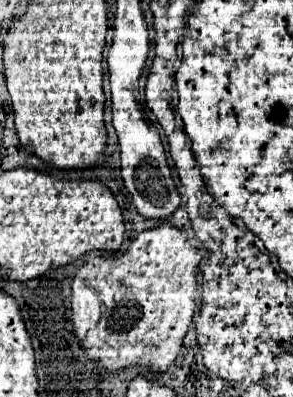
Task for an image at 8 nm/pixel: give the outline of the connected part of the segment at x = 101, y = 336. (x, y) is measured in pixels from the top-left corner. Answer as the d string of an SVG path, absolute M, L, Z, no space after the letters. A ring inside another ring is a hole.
M162 224L162 226L156 226L156 228L140 232L132 240L132 244L130 244L130 248L126 252L96 256L96 258L88 260L84 266L80 266L76 276L74 276L74 282L72 282L72 312L74 312L74 332L76 332L78 340L80 340L80 344L86 348L88 358L98 360L110 372L126 368L126 366L134 366L134 364L146 364L154 372L164 372L168 368L168 364L172 364L176 360L176 356L180 352L180 346L182 346L182 340L184 340L184 336L186 336L186 332L188 332L188 328L192 324L194 310L196 310L194 300L198 298L196 276L198 276L198 264L202 264L202 260L206 260L206 252L202 252L202 248L194 248L180 228L176 228L172 224Z

